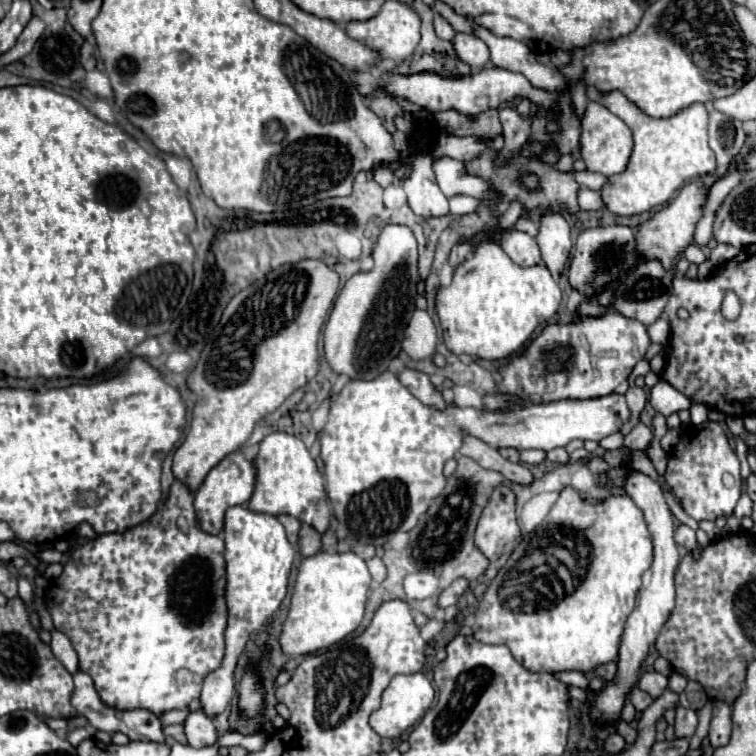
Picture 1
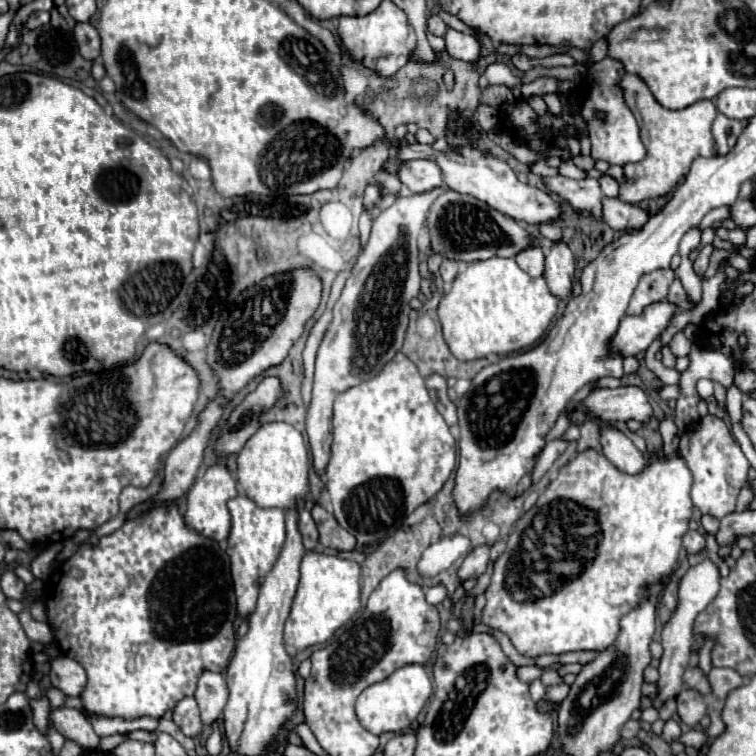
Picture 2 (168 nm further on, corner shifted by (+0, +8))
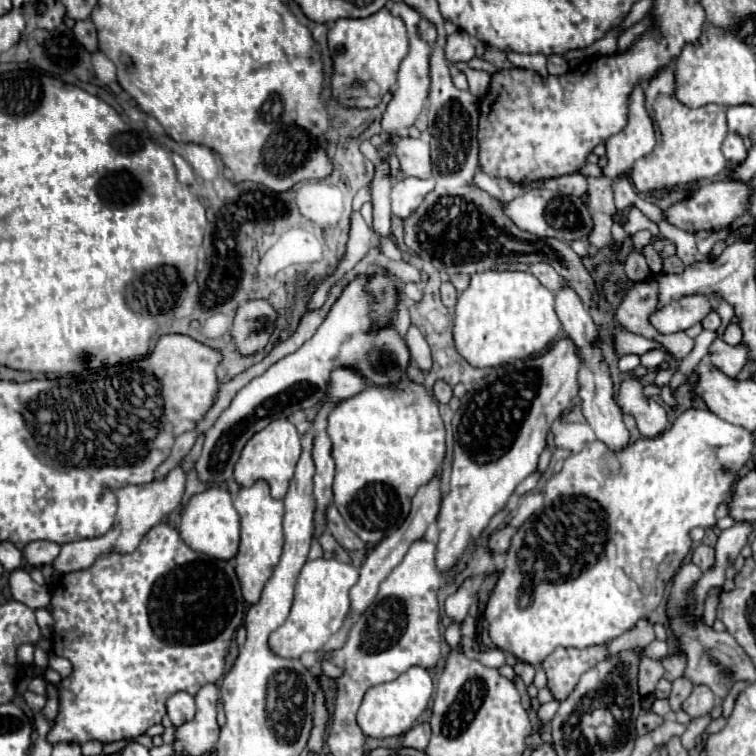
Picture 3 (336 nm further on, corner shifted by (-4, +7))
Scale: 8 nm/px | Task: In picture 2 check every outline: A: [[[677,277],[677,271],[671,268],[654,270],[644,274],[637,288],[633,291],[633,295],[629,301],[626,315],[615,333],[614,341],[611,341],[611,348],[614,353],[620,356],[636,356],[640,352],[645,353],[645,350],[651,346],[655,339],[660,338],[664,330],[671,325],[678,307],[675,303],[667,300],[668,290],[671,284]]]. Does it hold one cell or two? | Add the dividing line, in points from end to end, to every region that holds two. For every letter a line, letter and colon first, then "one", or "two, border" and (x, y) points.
A: two, border (666, 299), (653, 301), (642, 310), (626, 315)

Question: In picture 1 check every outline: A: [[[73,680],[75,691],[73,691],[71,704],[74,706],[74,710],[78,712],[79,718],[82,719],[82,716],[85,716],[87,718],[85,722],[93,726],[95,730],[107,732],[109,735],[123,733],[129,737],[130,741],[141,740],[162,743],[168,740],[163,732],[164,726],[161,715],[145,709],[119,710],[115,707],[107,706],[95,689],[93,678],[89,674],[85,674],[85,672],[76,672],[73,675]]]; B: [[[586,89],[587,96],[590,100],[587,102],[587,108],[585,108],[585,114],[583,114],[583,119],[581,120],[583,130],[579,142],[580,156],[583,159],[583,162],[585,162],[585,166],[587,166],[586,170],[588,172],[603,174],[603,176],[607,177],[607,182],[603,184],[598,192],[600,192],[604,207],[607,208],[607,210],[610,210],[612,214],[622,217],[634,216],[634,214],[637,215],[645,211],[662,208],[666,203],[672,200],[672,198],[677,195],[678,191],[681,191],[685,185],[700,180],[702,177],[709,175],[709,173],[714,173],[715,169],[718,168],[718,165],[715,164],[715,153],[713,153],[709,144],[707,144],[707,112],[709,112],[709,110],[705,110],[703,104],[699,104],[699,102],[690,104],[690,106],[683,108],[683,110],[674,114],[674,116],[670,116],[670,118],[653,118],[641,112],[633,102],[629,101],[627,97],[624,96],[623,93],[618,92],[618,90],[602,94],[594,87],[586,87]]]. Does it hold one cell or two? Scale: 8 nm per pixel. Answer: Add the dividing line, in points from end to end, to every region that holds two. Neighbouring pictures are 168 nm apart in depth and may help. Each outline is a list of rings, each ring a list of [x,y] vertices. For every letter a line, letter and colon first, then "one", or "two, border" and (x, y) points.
A: one
B: two, border (590, 100), (602, 103), (614, 113), (628, 127), (633, 141), (626, 166), (607, 177)

